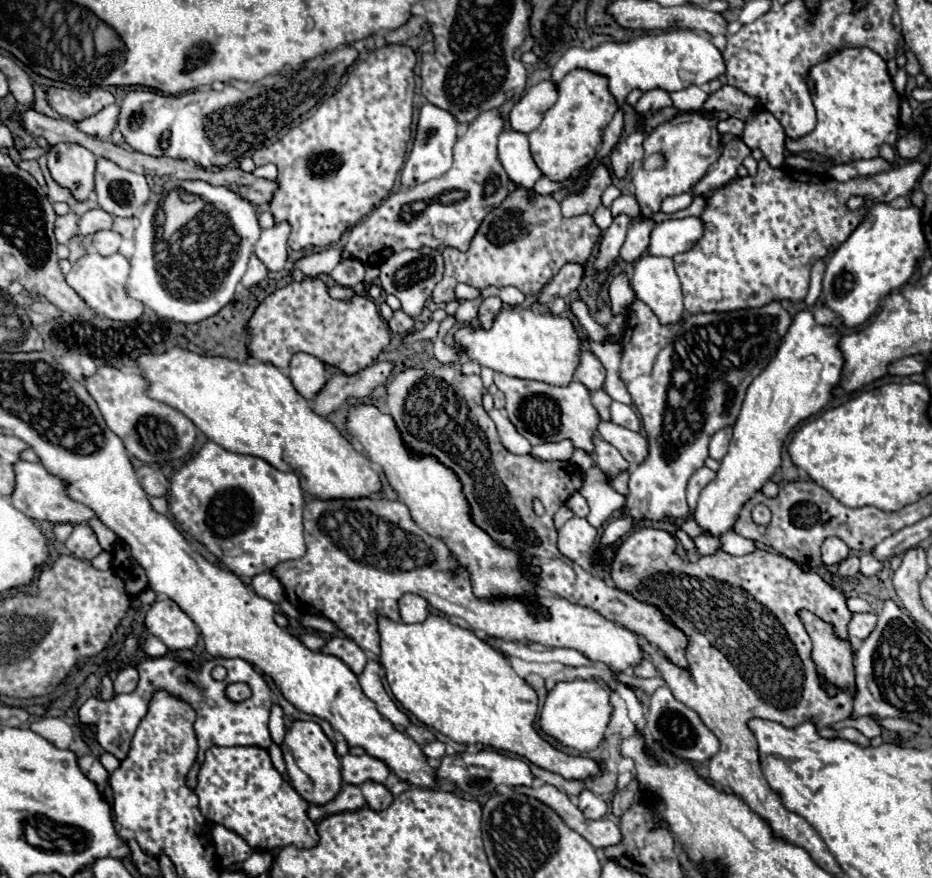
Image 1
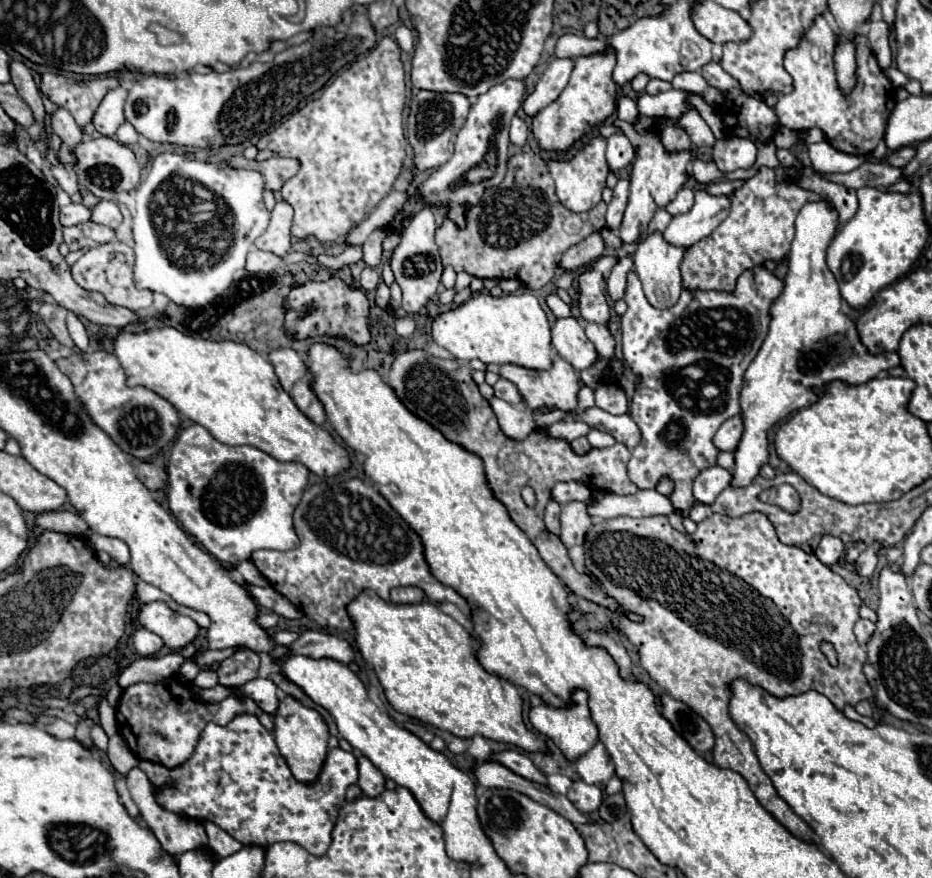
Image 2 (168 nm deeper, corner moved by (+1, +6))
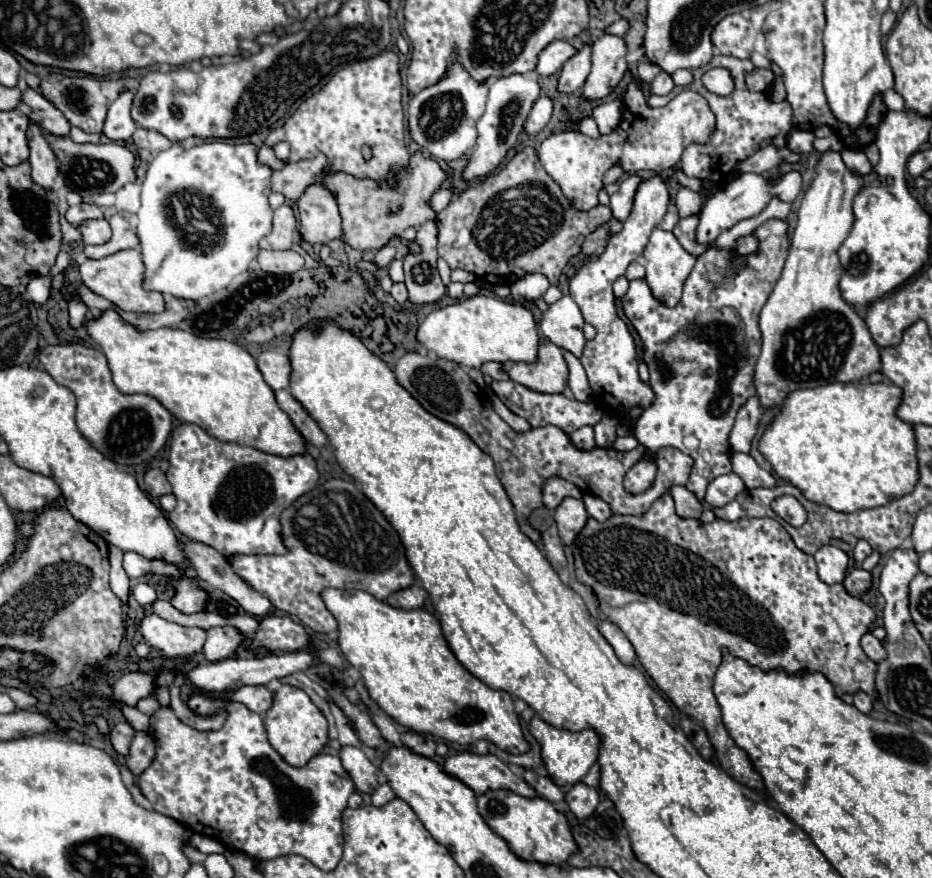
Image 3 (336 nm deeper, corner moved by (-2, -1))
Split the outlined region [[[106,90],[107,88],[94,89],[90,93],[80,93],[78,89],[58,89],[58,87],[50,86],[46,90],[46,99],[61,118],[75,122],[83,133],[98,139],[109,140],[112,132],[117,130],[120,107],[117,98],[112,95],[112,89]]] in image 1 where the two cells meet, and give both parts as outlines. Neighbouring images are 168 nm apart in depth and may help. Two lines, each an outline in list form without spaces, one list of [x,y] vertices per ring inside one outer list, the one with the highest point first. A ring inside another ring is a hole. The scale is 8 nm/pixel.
[[[50,86],[46,90],[46,99],[61,118],[78,124],[79,121],[96,115],[101,109],[117,101],[112,95],[112,89],[106,90],[107,88],[94,89],[90,93],[80,93],[78,89],[58,89]]]
[[[116,101],[113,104],[104,107],[104,109],[101,109],[96,115],[79,121],[77,124],[78,129],[92,137],[109,140],[112,132],[117,130],[119,113],[120,107],[118,101]]]

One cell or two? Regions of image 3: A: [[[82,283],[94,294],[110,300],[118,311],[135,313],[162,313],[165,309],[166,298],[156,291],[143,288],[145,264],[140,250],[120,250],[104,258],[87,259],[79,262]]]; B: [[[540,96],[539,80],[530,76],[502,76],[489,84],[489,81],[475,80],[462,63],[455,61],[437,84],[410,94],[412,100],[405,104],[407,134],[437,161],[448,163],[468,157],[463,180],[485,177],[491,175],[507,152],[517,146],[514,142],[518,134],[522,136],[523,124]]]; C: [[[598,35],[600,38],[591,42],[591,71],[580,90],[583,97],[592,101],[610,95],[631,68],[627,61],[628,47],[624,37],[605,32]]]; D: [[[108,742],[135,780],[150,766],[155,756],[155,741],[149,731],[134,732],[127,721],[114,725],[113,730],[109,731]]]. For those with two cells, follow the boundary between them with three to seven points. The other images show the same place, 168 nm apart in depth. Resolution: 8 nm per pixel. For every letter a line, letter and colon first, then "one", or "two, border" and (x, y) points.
A: one
B: two, border (489, 84), (485, 108), (476, 122), (474, 148), (468, 157)
C: one
D: two, border (134, 732), (128, 752), (122, 758)

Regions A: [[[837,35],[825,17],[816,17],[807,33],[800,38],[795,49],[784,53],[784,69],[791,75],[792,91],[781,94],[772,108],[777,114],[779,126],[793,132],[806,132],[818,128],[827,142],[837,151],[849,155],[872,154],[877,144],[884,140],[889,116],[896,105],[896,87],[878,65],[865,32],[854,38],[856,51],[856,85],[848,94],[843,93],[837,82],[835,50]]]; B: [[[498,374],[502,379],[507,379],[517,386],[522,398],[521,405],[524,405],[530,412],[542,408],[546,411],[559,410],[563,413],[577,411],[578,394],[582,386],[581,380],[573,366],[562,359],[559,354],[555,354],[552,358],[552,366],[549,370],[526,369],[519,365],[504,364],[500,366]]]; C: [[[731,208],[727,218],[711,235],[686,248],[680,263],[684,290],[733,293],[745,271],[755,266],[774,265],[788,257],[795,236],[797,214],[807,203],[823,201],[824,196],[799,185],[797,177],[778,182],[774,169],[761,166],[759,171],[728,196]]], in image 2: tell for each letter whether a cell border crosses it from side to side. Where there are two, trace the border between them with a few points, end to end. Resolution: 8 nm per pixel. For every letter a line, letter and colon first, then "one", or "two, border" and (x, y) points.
A: one
B: one
C: one

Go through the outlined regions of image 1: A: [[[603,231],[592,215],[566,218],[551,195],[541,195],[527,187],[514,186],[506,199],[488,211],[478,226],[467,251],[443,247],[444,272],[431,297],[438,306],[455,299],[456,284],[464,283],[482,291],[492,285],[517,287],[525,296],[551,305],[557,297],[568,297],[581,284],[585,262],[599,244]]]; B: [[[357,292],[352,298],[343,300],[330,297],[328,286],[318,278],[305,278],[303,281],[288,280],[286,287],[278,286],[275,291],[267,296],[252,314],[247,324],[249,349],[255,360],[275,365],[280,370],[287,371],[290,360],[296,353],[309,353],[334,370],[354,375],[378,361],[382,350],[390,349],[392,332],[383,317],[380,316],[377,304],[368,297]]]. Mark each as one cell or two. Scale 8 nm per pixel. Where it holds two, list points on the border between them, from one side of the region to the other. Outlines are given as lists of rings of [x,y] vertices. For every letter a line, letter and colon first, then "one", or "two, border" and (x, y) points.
A: two, border (584, 264), (566, 262), (536, 297)
B: one

